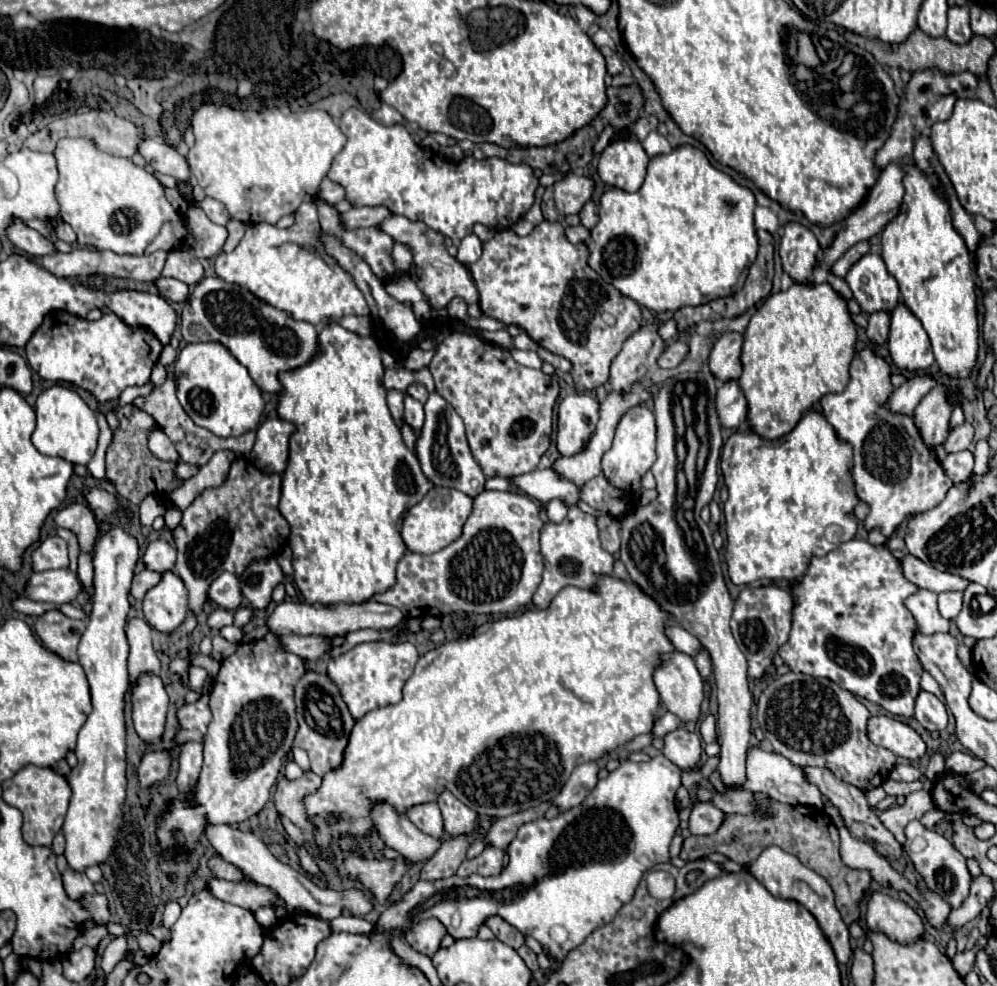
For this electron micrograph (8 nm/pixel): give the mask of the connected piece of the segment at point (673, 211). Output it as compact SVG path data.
M693 146L673 148L669 154L649 160L645 182L637 192L629 194L611 188L601 196L599 222L591 228L591 240L587 242L587 264L623 296L655 314L729 298L743 288L749 268L757 258L759 244L753 228L753 212L755 198L751 190L713 168L701 150Z

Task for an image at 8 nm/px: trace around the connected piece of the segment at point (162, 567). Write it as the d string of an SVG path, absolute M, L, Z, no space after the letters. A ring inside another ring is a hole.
M153 540L149 542L145 554L143 554L143 562L149 570L155 572L167 572L175 568L175 560L177 560L177 550L165 542L165 540Z

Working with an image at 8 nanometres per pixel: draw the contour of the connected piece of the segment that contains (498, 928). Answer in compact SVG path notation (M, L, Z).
M493 916L493 920L487 920L487 926L495 932L495 936L497 936L501 942L505 942L507 946L511 946L511 948L515 948L515 950L525 944L525 936L523 936L517 928L505 924L505 920L501 920L499 916Z

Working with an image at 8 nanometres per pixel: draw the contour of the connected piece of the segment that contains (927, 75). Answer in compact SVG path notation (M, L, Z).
M929 70L915 72L911 76L911 82L905 88L905 100L899 104L899 116L893 124L893 132L891 132L889 140L885 142L885 146L877 152L875 164L883 170L889 162L911 154L913 152L913 136L927 134L935 122L947 120L951 116L953 104L959 98L973 98L975 90L977 90L977 78L971 72L961 72L955 76L941 76L939 72L933 74Z

